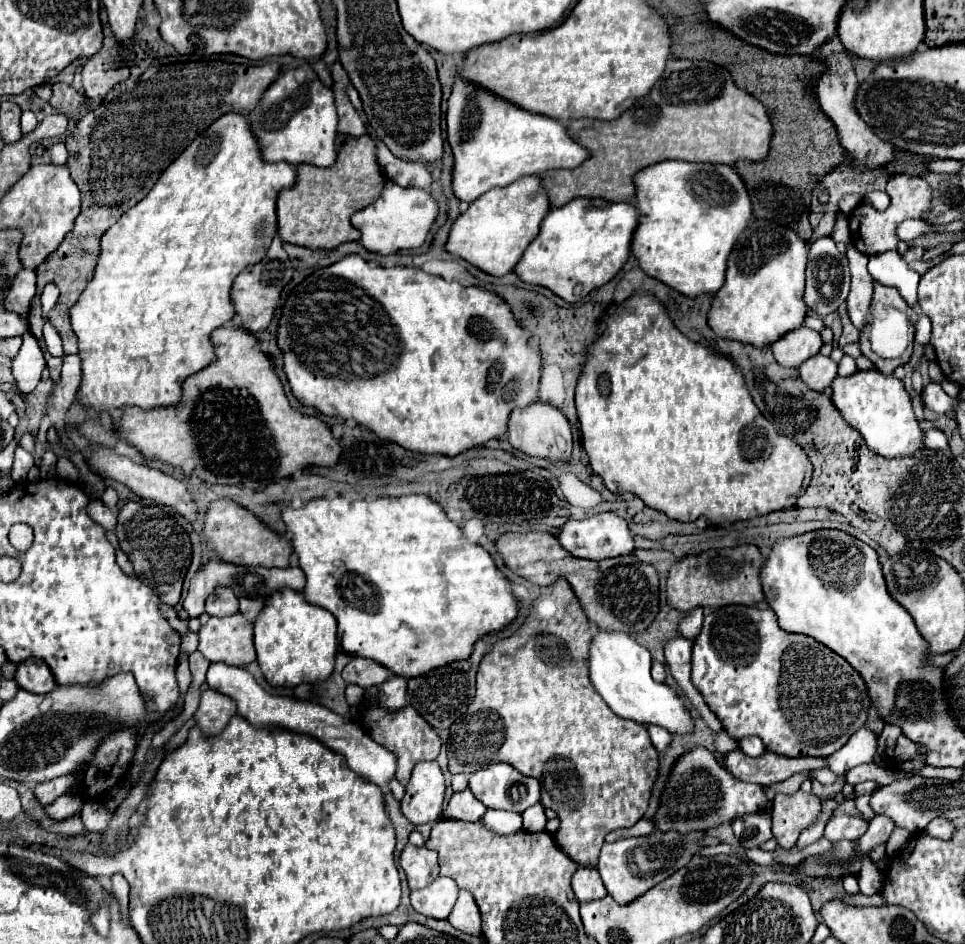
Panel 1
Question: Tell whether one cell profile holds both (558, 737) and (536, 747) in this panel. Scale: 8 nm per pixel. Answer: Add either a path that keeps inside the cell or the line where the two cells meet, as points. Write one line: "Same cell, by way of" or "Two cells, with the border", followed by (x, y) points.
Same cell, by way of (547, 745)

